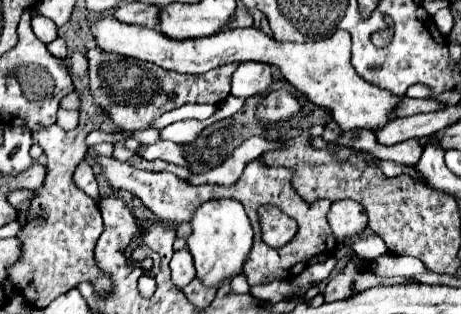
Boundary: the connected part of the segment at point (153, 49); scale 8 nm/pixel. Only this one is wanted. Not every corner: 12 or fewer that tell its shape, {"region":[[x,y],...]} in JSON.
{"region":[[112,16],[102,52],[204,74],[276,66],[342,130],[388,124],[400,96],[350,64],[350,34],[276,42],[258,28],[170,40]]}

